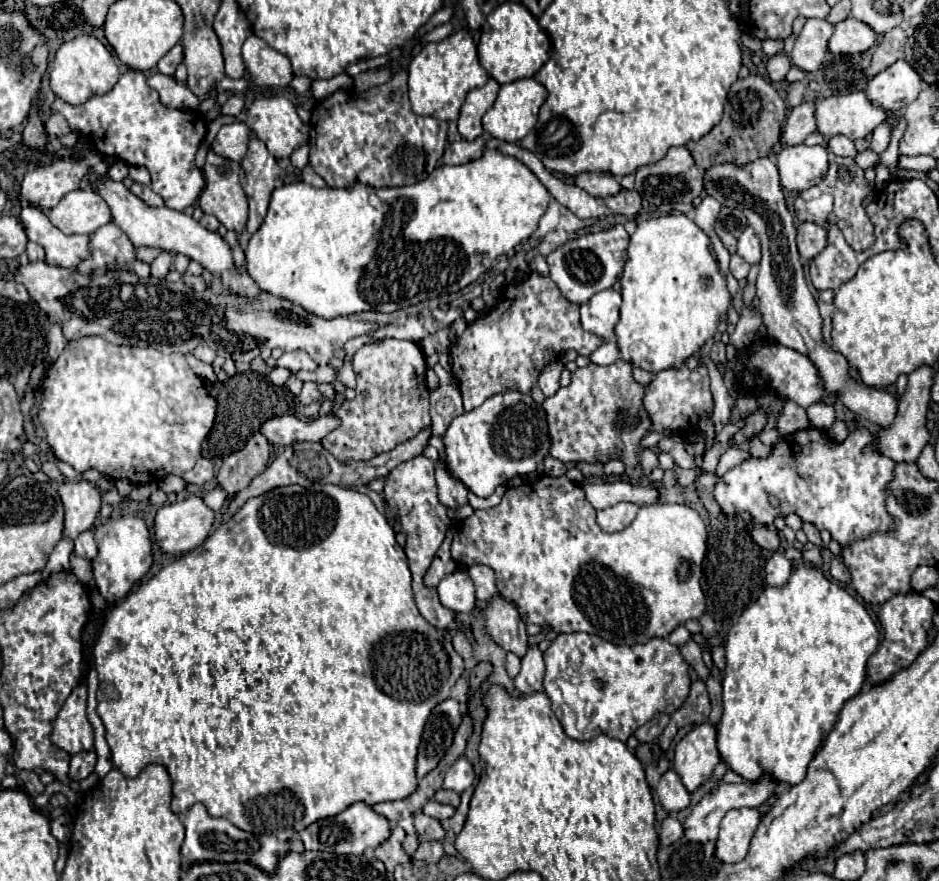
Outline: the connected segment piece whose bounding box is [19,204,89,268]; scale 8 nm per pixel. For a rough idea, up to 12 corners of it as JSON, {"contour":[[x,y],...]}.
{"contour":[[37,206],[19,222],[45,248],[45,262],[75,268],[89,256],[89,236],[67,236]]}

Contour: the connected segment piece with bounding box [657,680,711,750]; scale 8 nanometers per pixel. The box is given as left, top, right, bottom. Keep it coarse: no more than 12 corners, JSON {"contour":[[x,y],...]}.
{"contour":[[703,680],[691,692],[659,736],[661,750],[669,748],[669,736],[689,724],[709,720],[711,702]]}

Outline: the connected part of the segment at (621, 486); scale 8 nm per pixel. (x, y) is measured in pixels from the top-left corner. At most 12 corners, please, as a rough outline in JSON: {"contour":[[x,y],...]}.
{"contour":[[631,482],[583,484],[595,510],[619,502],[653,504],[655,486]]}

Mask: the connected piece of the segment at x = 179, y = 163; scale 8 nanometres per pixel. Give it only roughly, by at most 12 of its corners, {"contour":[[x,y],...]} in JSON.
{"contour":[[143,72],[107,96],[57,98],[101,154],[145,166],[165,206],[193,206],[205,118],[159,104]]}

